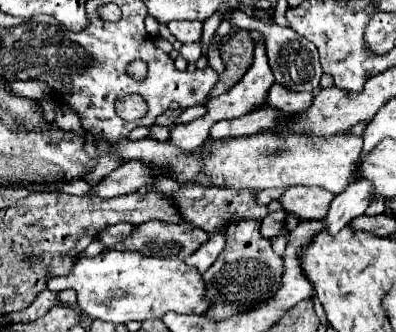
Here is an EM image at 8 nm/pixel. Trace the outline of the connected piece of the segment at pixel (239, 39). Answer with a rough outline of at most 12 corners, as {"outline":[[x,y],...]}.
{"outline":[[239,30],[221,48],[225,68],[211,98],[233,88],[253,64],[255,42]]}

